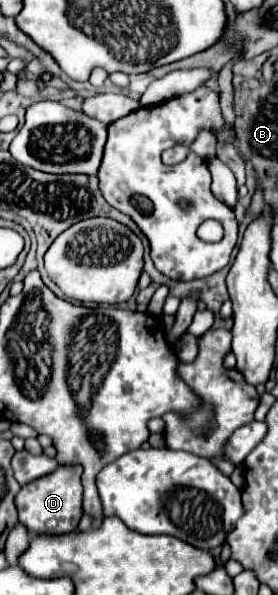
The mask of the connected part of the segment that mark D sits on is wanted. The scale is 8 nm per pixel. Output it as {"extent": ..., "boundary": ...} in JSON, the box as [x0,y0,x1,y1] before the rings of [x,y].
{"extent":[16,466,82,534],"boundary":[[[60,466],[50,476],[34,480],[16,494],[18,520],[28,528],[30,534],[68,534],[82,518],[82,486],[80,486],[80,466]]]}

